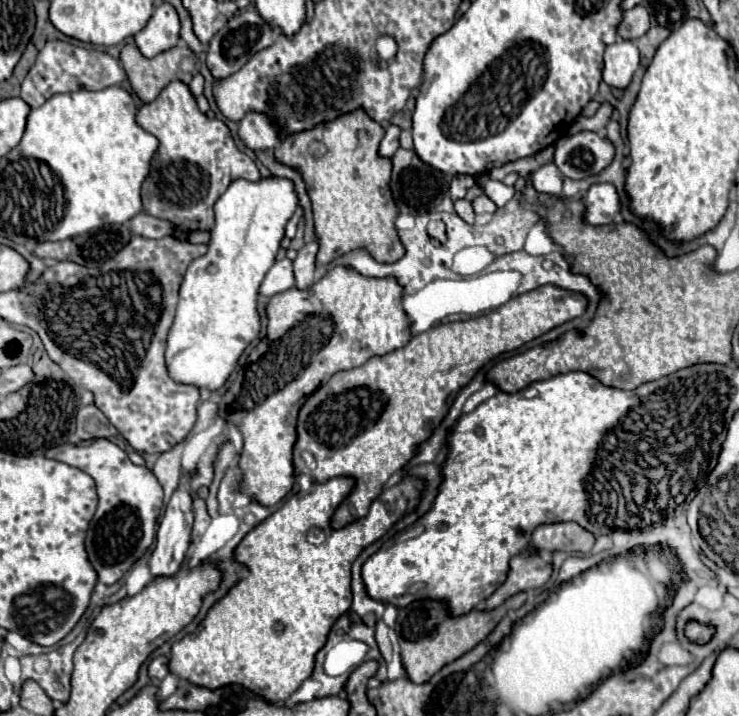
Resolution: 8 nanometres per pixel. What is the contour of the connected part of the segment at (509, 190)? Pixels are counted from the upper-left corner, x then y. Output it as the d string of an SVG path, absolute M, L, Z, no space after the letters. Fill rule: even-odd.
M489 176L481 178L477 184L485 188L485 194L487 194L499 208L505 206L505 202L509 202L509 200L515 196L515 188L513 188L513 186L505 186L503 182L491 180Z

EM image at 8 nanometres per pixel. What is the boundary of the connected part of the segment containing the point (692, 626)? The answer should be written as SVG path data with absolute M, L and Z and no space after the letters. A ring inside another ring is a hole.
M689 622L685 626L685 634L687 634L689 640L703 644L703 642L707 642L713 636L713 628L705 626L705 624L699 624L699 622Z

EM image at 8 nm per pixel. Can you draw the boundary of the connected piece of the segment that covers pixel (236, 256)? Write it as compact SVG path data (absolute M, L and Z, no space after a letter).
M281 176L259 178L255 182L243 178L233 180L225 194L215 202L215 226L211 228L207 252L195 258L185 272L179 292L177 314L167 338L167 372L177 384L191 384L199 390L219 390L235 370L243 350L257 338L261 330L261 316L257 310L259 286L267 270L275 262L275 256L281 248L281 240L285 236L285 226L291 220L297 204L299 198L293 182Z

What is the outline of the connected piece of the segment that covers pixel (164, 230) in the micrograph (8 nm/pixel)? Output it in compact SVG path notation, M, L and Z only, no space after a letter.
M139 212L135 218L131 218L129 228L133 230L133 234L145 236L145 238L163 238L163 236L169 236L175 232L173 222L155 218L147 212Z

